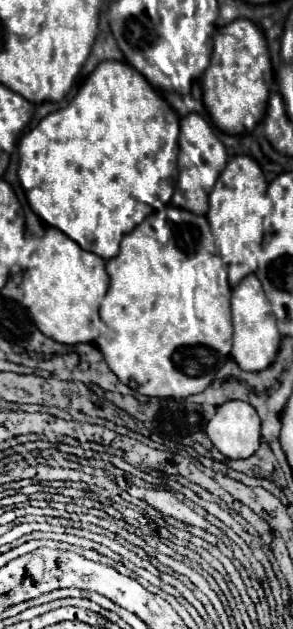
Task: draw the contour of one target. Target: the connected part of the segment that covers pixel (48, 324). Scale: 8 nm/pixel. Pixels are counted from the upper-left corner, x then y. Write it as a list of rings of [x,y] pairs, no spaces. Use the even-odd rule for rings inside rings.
[[[52,226],[47,227],[34,253],[33,265],[23,272],[21,296],[17,300],[27,308],[35,326],[61,344],[97,342],[107,328],[101,322],[103,306],[100,310],[99,306],[109,288],[108,260],[81,250],[77,242]]]

